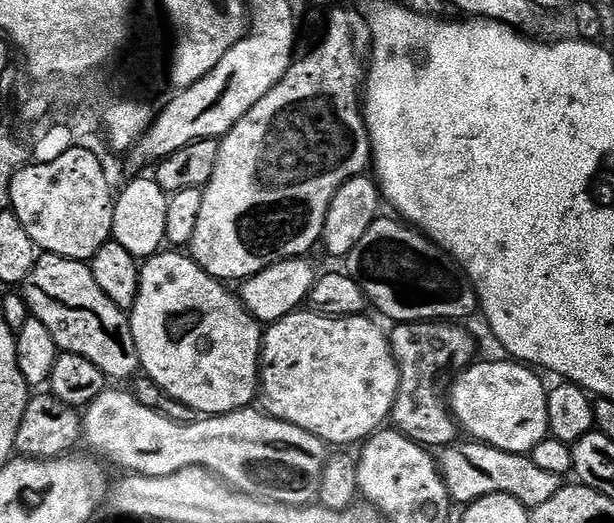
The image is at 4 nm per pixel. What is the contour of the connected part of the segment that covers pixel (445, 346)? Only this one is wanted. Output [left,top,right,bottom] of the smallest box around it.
[388,321,478,449]

